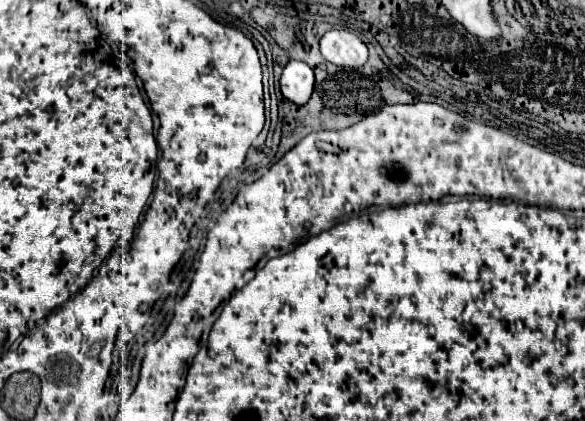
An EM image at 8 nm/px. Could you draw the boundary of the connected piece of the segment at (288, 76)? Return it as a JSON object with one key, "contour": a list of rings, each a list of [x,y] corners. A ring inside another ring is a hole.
{"contour":[[[288,62],[282,78],[280,78],[280,90],[284,98],[288,98],[294,104],[306,104],[312,90],[314,90],[314,72],[306,62]]]}

